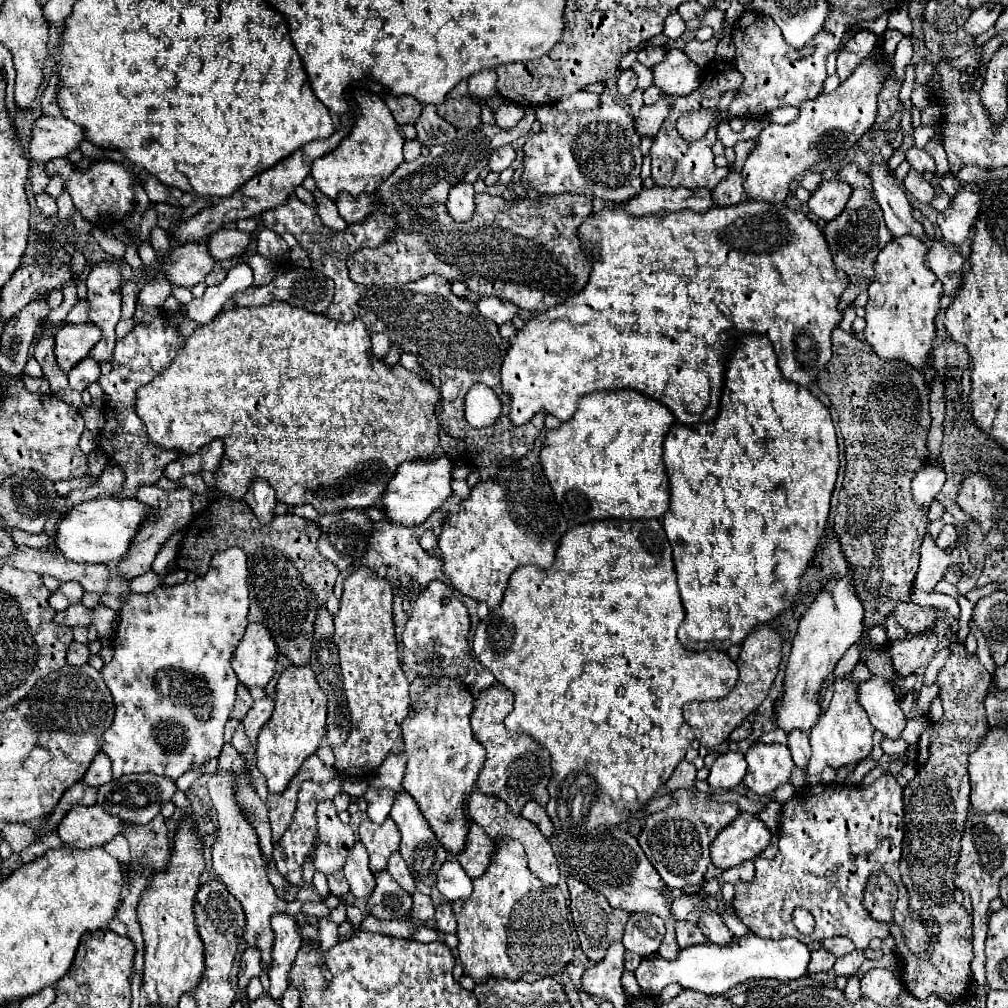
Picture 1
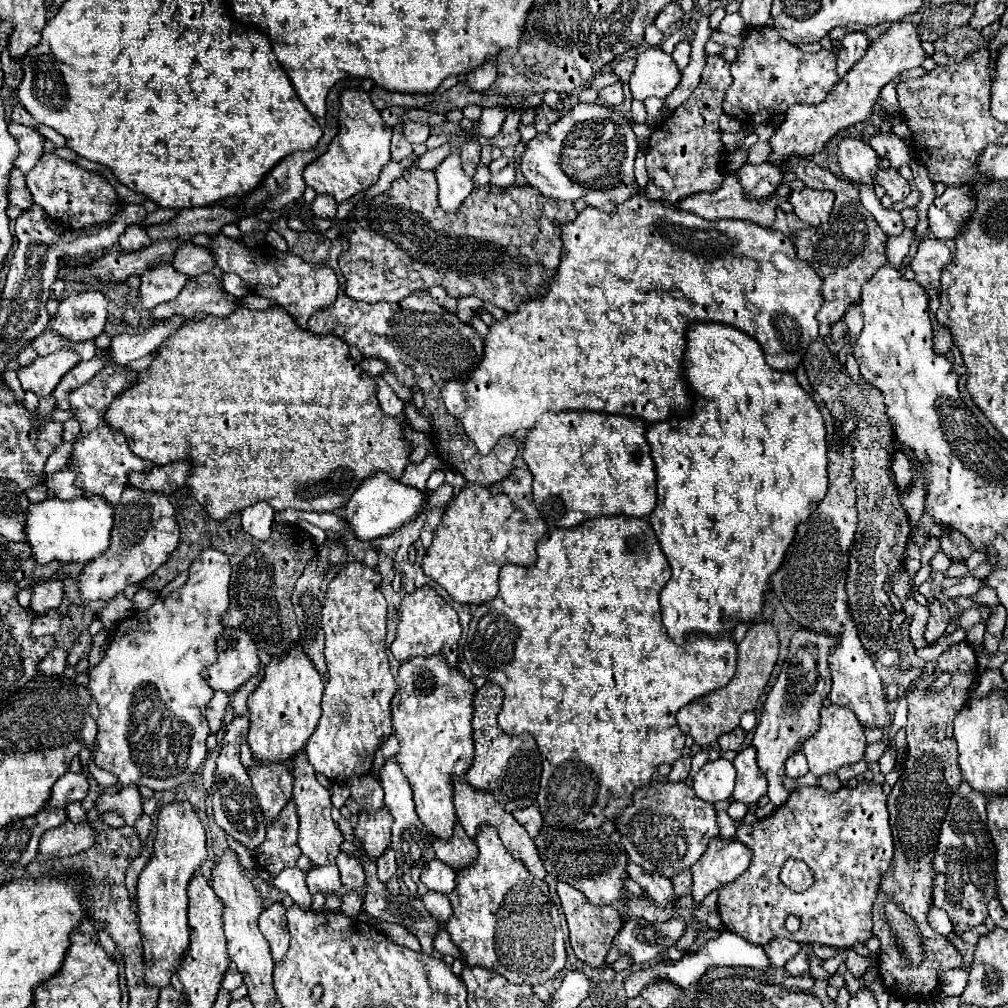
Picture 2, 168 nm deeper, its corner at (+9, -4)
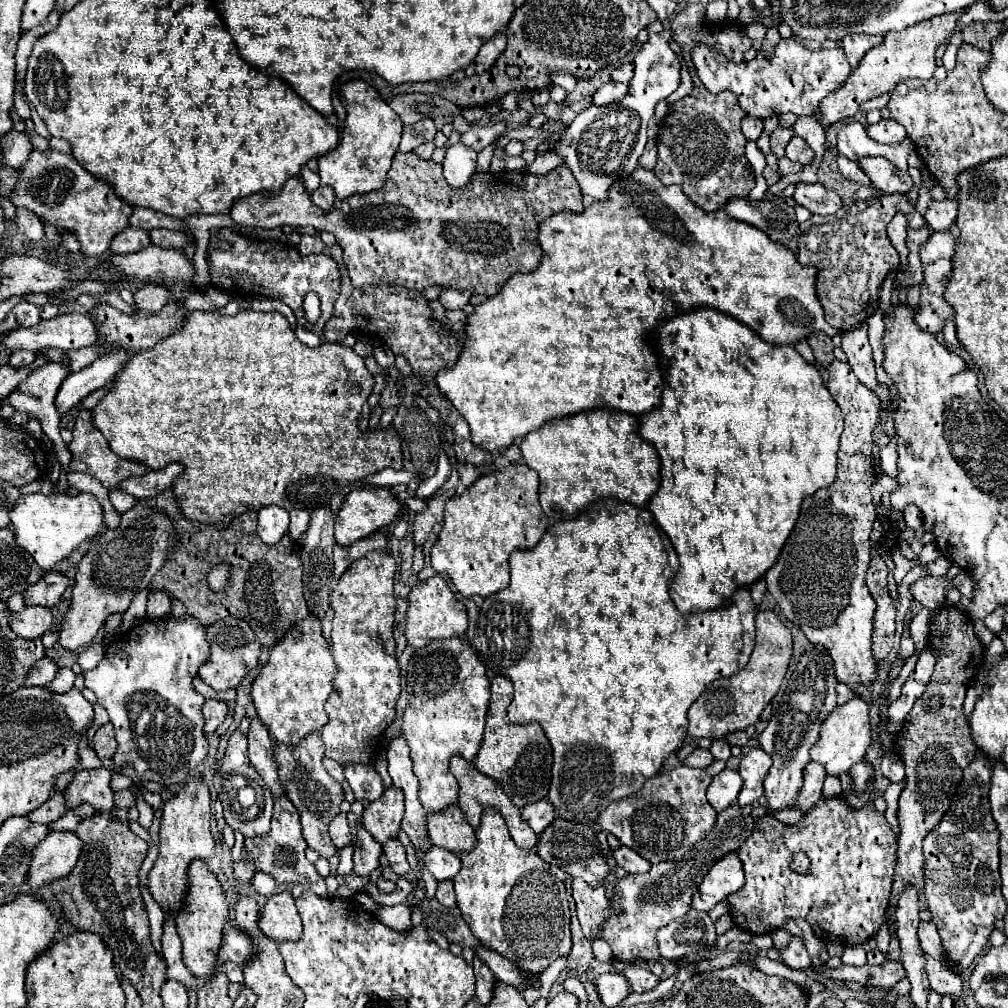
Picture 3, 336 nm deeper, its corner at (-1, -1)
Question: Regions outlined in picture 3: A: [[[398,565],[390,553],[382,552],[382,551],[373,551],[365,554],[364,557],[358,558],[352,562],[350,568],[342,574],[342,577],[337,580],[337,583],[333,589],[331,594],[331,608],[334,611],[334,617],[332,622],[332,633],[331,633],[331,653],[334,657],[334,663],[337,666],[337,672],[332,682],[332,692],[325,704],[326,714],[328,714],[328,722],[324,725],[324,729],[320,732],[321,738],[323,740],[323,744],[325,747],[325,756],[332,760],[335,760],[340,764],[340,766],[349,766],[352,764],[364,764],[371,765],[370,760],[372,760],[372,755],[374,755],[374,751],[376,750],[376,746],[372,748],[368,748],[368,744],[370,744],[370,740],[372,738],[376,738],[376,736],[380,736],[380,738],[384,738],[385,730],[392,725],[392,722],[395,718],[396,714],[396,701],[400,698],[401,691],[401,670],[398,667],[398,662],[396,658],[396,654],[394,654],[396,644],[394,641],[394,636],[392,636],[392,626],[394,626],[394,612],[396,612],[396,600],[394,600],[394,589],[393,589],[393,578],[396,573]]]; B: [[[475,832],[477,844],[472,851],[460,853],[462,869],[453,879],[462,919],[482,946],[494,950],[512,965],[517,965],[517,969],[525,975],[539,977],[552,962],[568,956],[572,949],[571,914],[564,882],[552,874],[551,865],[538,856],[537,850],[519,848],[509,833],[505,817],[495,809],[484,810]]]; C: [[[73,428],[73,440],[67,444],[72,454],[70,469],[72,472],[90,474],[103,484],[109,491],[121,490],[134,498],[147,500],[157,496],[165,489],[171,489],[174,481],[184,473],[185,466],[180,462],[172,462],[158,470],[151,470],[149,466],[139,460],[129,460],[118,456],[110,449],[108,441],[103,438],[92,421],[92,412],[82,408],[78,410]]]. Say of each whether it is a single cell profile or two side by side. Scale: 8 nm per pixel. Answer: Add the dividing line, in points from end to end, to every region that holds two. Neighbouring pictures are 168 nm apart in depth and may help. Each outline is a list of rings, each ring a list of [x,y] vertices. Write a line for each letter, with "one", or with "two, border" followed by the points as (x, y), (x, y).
A: one
B: one
C: two, border (150, 470), (140, 475), (129, 476), (119, 488)

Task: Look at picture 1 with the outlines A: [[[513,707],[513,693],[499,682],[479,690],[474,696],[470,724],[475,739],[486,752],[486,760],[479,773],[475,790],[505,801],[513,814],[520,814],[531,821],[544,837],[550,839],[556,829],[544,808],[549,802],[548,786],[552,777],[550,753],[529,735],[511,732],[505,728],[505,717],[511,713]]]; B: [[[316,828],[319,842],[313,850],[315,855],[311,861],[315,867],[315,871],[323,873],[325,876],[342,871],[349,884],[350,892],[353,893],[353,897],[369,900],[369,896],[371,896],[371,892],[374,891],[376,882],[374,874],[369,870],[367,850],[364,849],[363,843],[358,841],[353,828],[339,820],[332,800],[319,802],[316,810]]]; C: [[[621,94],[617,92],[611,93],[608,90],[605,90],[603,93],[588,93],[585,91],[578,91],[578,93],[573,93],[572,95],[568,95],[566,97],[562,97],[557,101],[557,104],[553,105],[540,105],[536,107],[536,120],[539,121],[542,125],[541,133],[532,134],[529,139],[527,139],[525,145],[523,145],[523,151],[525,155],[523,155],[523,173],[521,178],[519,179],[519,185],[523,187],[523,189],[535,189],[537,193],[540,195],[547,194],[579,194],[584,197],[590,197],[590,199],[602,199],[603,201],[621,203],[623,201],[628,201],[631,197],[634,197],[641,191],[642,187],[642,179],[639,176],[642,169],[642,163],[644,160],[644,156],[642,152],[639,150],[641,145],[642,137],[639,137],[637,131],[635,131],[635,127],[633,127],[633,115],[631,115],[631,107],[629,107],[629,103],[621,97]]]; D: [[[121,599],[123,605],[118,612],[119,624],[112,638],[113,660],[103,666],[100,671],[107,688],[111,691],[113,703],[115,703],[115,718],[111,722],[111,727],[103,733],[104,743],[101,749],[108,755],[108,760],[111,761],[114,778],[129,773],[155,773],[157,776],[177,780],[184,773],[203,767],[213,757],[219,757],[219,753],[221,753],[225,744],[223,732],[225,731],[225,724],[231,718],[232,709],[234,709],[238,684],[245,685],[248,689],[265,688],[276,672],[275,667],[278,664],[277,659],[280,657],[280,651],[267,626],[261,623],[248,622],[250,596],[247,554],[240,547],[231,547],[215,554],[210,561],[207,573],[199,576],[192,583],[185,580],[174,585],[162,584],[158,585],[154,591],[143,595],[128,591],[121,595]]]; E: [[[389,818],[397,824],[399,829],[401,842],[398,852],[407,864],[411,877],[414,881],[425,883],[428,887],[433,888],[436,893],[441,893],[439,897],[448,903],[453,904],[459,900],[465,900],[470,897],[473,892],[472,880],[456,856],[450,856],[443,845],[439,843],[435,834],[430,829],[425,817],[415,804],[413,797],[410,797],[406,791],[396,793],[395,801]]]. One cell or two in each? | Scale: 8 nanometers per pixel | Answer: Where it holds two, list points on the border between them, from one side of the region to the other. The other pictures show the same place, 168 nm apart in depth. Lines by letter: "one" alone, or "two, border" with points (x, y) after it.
A: two, border (543, 806), (535, 800), (529, 800), (522, 807), (520, 814)
B: two, border (357, 839), (346, 857), (342, 870)
C: two, border (602, 93), (598, 105), (593, 108), (562, 111), (556, 104)
D: two, border (248, 622), (243, 636), (230, 658), (230, 667), (239, 683)
E: two, border (449, 855), (436, 873), (435, 889)

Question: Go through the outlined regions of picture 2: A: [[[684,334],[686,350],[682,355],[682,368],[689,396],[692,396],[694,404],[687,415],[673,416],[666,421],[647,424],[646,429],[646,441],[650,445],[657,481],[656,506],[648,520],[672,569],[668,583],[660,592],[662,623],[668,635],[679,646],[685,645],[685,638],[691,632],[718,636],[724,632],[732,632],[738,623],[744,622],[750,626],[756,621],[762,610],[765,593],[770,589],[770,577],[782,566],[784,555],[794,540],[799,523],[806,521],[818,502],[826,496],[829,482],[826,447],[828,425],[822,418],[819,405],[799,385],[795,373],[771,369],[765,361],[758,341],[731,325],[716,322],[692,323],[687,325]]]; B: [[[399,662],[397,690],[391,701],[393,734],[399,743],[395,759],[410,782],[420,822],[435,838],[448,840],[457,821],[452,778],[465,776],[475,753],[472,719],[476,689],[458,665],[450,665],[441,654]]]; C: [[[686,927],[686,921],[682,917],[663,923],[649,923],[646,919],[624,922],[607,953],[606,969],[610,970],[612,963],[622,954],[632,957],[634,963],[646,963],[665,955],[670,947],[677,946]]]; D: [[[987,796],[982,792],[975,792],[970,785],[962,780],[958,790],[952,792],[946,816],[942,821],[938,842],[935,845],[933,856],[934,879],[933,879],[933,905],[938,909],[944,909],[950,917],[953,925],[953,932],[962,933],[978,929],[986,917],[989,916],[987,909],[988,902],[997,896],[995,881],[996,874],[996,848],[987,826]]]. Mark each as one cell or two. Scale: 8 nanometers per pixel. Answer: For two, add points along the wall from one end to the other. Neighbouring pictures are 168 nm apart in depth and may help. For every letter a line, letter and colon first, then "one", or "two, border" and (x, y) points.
A: one
B: one
C: one
D: one

